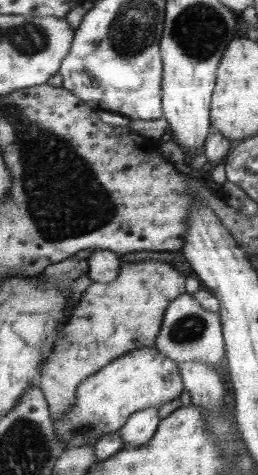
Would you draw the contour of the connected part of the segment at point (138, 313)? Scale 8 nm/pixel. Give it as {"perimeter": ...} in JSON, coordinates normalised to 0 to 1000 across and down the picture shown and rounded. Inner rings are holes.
{"perimeter":[[[566,545],[477,552],[465,560],[453,587],[442,587],[438,596],[357,596],[322,613],[283,653],[267,659],[264,676],[240,693],[229,718],[209,722],[186,756],[163,764],[140,806],[182,840],[198,884],[240,880],[279,857],[279,848],[291,846],[295,817],[341,789],[368,787],[438,756],[492,745],[496,739],[543,731],[589,733],[605,705],[616,703],[620,686],[632,684],[632,663],[643,659],[647,644],[698,619],[717,617],[721,583],[671,564],[659,554]]]}

